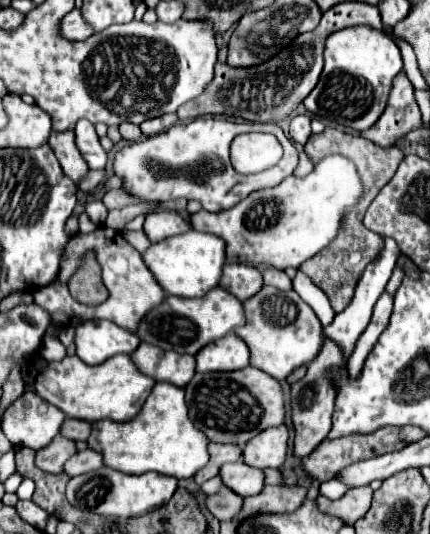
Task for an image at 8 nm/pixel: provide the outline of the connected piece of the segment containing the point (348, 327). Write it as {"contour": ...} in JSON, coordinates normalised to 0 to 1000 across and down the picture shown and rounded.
{"contour":[[[893,448],[893,466],[888,466],[884,481],[847,504],[847,511],[842,511],[842,519],[837,519],[837,526],[833,526],[833,534],[828,534],[828,541],[823,541],[823,556],[819,556],[819,564],[809,567],[809,575],[777,594],[772,609],[753,612],[758,631],[763,631],[763,635],[777,635],[777,639],[791,646],[791,654],[795,654],[795,661],[800,661],[800,676],[814,672],[814,665],[819,665],[819,657],[823,657],[823,650],[828,650],[833,631],[837,631],[837,627],[847,624],[847,616],[856,612],[860,594],[865,594],[870,567],[874,567],[879,556],[893,549],[893,537],[898,537],[898,530],[902,530],[902,522],[907,522],[907,515],[912,515],[912,507],[916,507],[916,500],[921,500],[926,478],[930,478],[930,470],[926,470],[921,451],[916,451],[916,448]]]}

